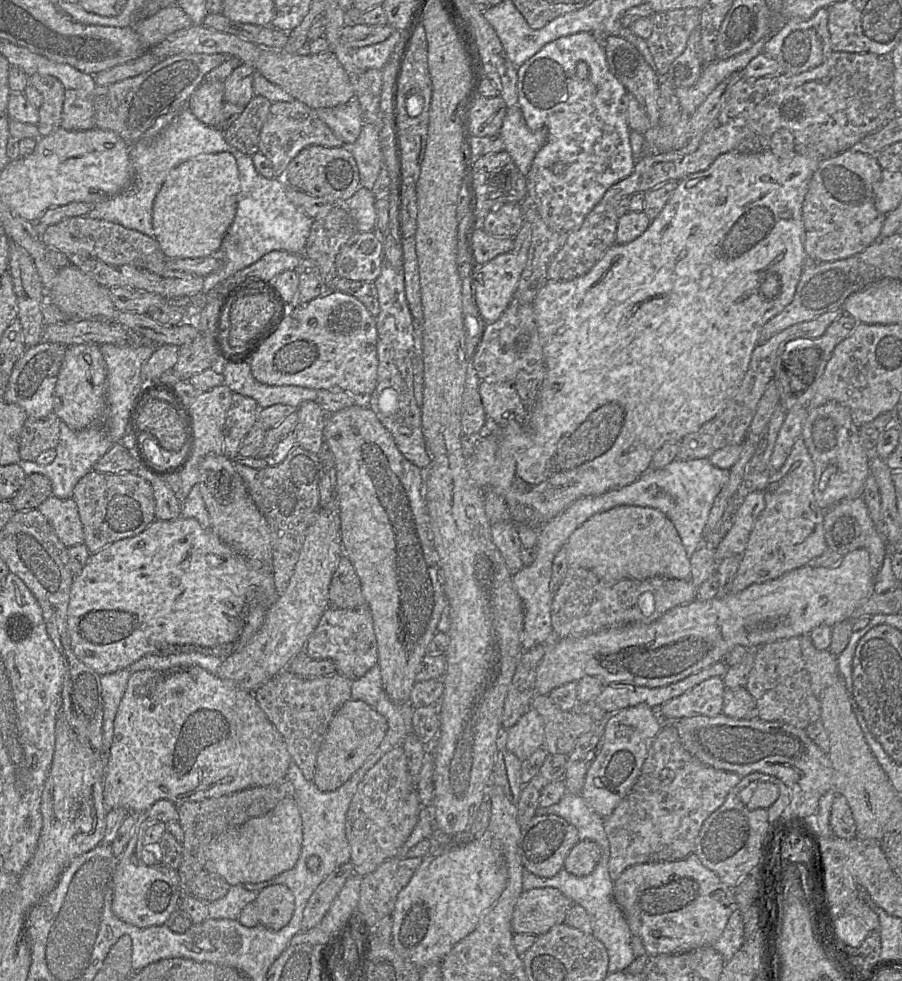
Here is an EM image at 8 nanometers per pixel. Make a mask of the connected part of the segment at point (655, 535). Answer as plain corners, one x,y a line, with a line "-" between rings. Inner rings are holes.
619,505
591,516
570,535
566,552
569,566
586,568
608,583
625,578
643,580
651,577
691,580
690,558
675,526
664,513
651,507

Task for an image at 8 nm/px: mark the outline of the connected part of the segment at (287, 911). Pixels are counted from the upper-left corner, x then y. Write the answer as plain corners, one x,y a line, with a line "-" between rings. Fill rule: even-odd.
272,884
258,892
255,905
260,924
271,930
279,930
290,922
295,899
287,885

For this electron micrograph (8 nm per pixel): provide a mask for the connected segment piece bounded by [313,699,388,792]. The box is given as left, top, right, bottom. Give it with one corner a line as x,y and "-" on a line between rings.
362,700
345,702
331,719
317,756
313,782
322,792
335,791
377,749
388,729
386,718

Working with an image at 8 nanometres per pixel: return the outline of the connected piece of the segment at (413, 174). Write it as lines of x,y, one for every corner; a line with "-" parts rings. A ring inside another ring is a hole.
418,20
403,64
397,96
403,184
416,185
420,176
427,144
431,98
432,81
428,69
426,30
424,30
424,26

